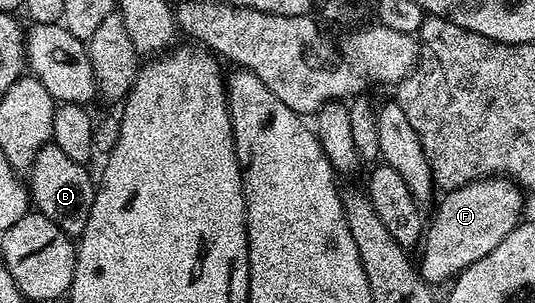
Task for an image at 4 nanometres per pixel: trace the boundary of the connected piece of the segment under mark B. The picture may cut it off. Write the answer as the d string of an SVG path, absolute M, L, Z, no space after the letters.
M50 143L38 151L27 175L27 185L34 208L72 237L83 234L95 200L95 181L87 170L89 169L84 164L70 160L61 149Z

